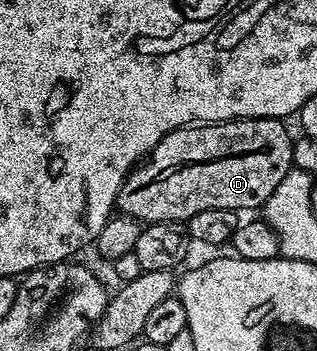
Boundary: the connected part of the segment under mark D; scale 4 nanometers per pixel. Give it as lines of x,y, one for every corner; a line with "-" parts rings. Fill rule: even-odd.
241,117
239,121
230,121
230,127
220,131
222,135
256,135
258,149
232,149
232,163
222,161
218,165
212,165
212,173
174,173
170,179
160,179
164,173
164,151
156,151
156,159
152,159
156,165
150,165
148,169
140,171
138,175
132,175
132,179
126,179
128,187
120,187
116,209
119,214
127,217
135,217
146,225
155,225
158,221
171,223
185,223
192,215
200,211
208,211
215,207
221,209
254,209
265,205
268,195
276,191
280,179
288,175
294,160
292,159
292,147
294,146
292,135
286,129
285,120
276,117
-
246,153
248,159
244,161
240,155
-
190,177
208,179
210,183
190,183

